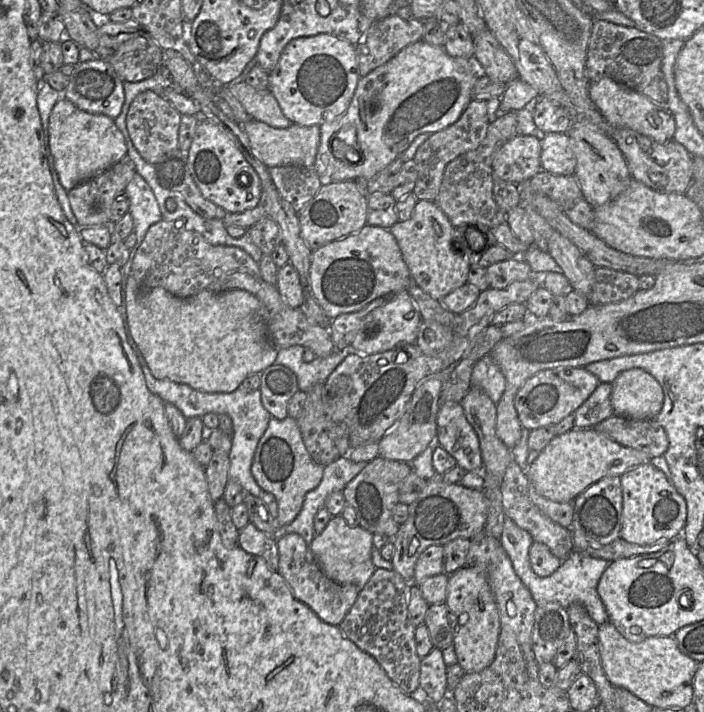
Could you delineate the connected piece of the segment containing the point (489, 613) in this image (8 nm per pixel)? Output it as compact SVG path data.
M464 566L448 577L445 600L452 628L457 663L464 673L480 672L495 658L501 622L484 566Z

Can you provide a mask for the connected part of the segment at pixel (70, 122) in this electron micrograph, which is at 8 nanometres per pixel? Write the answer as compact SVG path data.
M65 97L55 104L50 115L49 138L58 177L67 192L110 169L127 155L124 136L113 119L80 110Z

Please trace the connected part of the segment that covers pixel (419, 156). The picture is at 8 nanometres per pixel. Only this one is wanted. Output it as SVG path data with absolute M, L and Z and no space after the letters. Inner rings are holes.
M472 100L455 123L429 136L417 149L413 158L417 166L418 177L412 193L417 200L435 200L446 166L458 156L478 148L486 137L489 124L487 101Z

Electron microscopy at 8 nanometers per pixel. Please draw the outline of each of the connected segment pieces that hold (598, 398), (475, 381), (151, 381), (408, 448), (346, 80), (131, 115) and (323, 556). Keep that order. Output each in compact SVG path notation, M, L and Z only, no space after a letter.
M600 382L589 398L573 413L575 428L593 428L596 424L613 416L611 393L611 383Z
M490 354L474 365L470 381L471 387L484 390L495 404L500 401L506 387L505 376Z
M126 336L126 339L136 354L140 367L143 371L147 388L153 394L159 396L164 403L175 405L188 419L192 417L202 417L207 413L227 414L232 419L233 433L232 446L228 453L230 466L230 479L237 481L244 489L256 497L262 494L262 489L256 483L251 473L251 465L256 451L257 444L267 429L270 413L264 408L261 402L260 390L246 390L239 386L233 392L228 393L207 393L191 388L187 384L176 383L167 379L156 379L148 368L142 353L138 349L132 336Z
M432 374L421 381L396 425L378 442L378 455L388 460L411 463L437 436L437 413L441 403L444 374Z
M321 33L291 40L269 74L269 89L284 116L299 126L320 126L342 115L348 108L358 81L355 45Z
M152 90L144 91L134 98L127 114L126 125L135 149L146 162L155 165L166 153L178 148L181 116L166 98Z
M341 515L332 516L324 530L315 535L309 545L321 571L339 584L355 585L362 589L375 571L372 562L373 534L360 526L349 526Z

